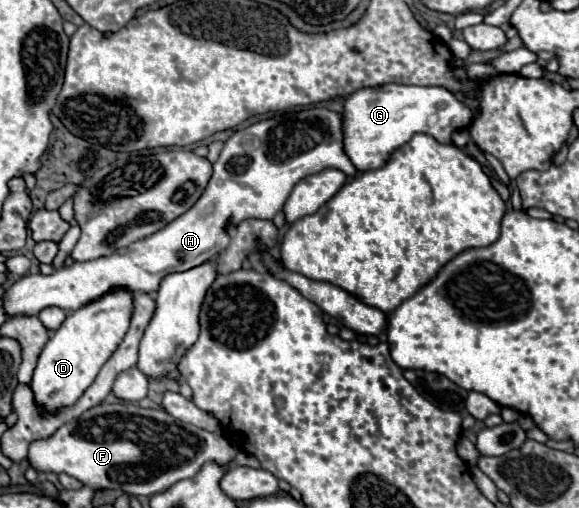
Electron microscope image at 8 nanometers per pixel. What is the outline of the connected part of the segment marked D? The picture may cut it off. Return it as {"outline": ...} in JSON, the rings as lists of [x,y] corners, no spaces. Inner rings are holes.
{"outline":[[[114,288],[86,306],[70,312],[62,326],[52,332],[38,358],[38,366],[30,384],[36,396],[36,404],[44,406],[46,410],[58,410],[60,406],[70,406],[76,402],[122,342],[130,328],[132,314],[134,292],[128,288]]]}

